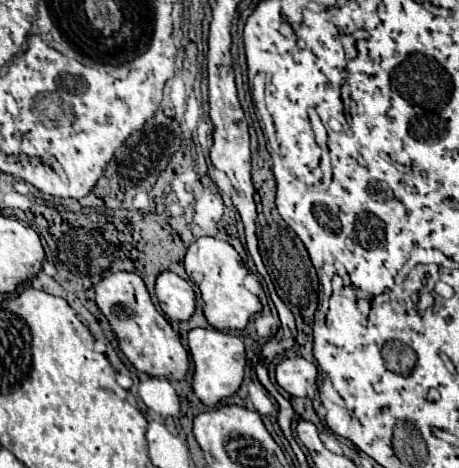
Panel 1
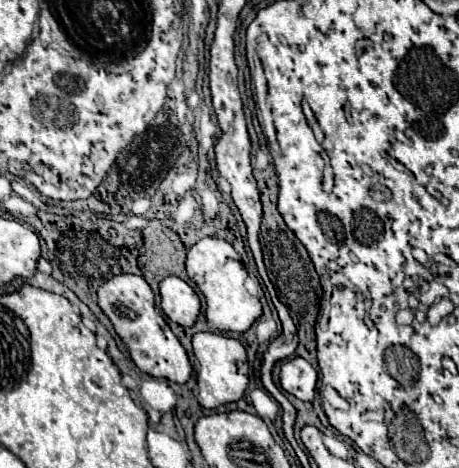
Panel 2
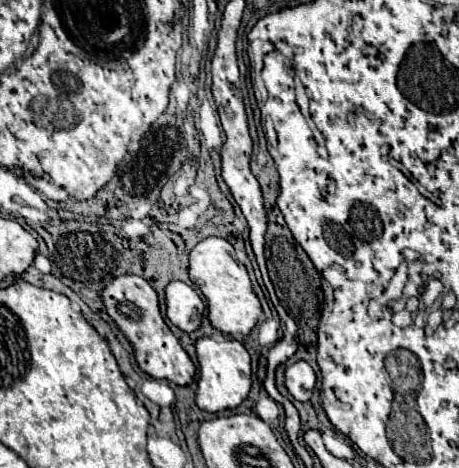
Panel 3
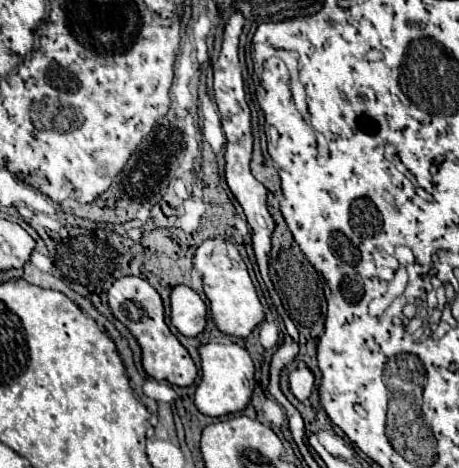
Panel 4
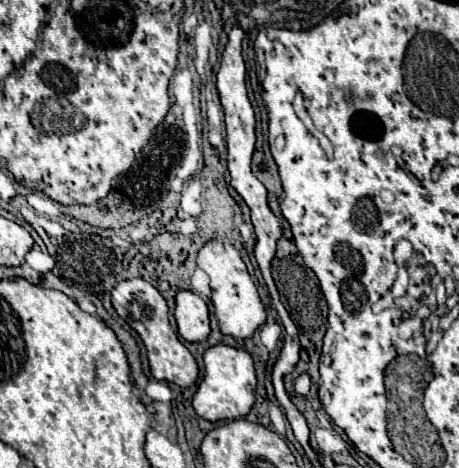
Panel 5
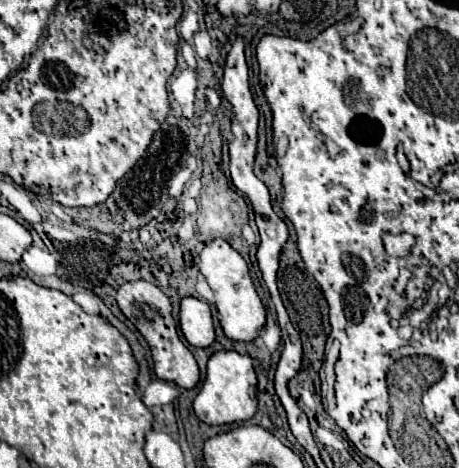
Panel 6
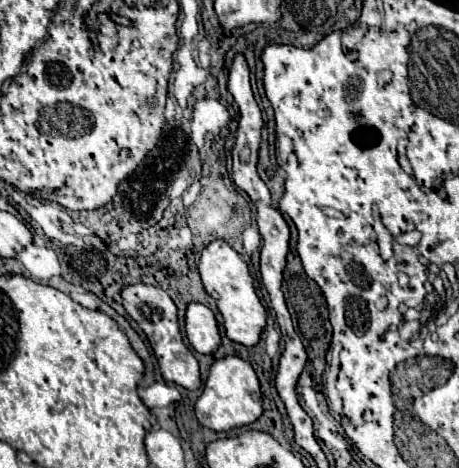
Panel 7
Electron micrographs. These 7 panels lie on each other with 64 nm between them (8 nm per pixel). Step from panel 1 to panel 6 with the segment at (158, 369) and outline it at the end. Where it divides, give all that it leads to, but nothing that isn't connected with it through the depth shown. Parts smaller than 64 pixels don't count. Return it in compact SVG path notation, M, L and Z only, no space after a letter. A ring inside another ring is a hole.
M134 280L134 282L126 282L118 288L116 304L118 304L120 312L146 338L150 352L152 352L152 360L154 360L154 374L166 382L174 382L180 388L194 388L200 378L198 364L196 364L192 352L178 338L178 332L176 332L174 320L172 320L172 304L166 298L166 294L158 286L154 286L146 280Z

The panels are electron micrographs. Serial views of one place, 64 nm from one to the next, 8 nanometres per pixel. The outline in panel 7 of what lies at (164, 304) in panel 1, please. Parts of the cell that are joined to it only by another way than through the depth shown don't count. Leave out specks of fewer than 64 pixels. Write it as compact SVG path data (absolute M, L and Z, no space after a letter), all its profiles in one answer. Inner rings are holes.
M190 302L186 308L186 338L196 352L210 354L220 346L218 324L214 312L200 302Z

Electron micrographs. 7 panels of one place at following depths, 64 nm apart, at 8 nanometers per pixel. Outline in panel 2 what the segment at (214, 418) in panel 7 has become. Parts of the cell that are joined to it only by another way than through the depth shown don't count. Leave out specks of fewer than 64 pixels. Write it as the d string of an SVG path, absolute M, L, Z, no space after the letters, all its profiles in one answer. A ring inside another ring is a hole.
M196 332L192 336L192 350L198 360L198 402L204 408L218 408L226 402L236 402L242 398L246 386L248 386L248 358L246 350L240 340L224 336L224 334L214 334L214 332Z

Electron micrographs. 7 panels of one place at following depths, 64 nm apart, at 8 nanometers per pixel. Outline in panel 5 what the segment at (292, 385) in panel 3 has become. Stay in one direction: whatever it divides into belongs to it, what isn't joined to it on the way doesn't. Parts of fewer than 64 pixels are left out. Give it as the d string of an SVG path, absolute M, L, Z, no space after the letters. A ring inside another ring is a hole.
M300 374L300 376L294 380L294 390L296 390L296 394L306 396L306 394L310 392L310 384L312 384L310 376L308 376L308 374Z

